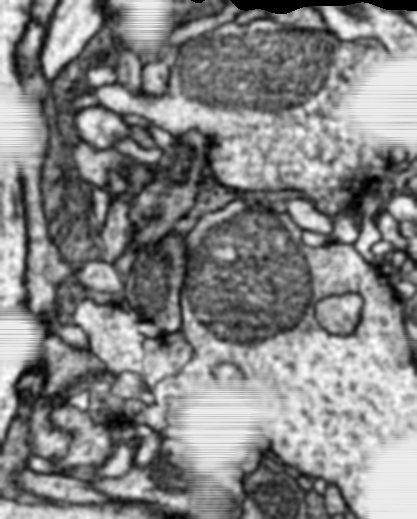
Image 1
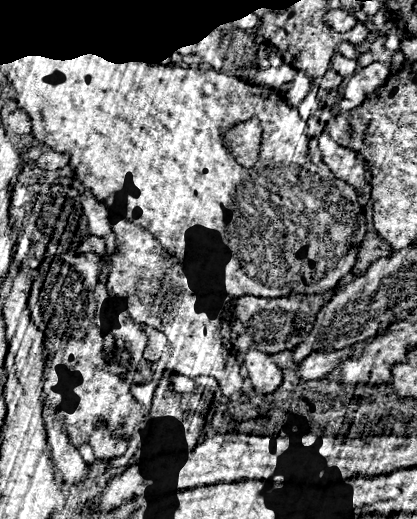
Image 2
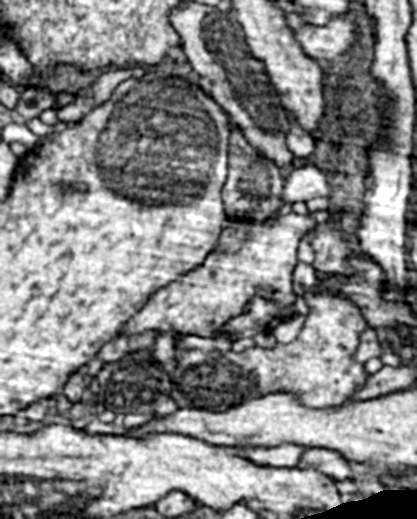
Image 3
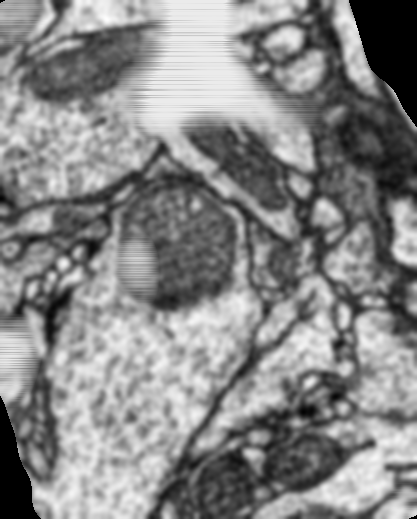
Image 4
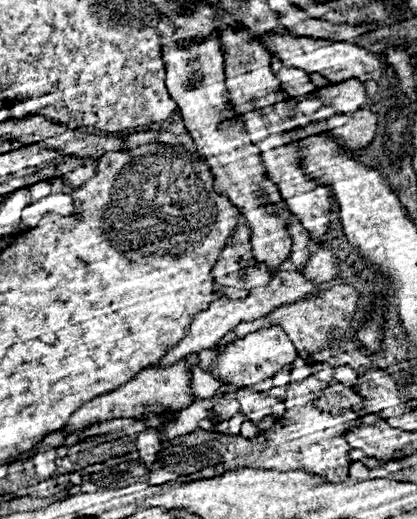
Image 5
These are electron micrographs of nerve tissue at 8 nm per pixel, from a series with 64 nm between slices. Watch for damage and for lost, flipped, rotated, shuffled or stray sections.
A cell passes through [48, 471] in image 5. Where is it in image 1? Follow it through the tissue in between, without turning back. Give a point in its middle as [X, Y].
[333, 499]

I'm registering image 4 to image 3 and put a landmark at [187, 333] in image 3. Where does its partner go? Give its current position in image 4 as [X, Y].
[260, 423]

